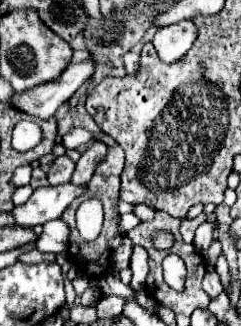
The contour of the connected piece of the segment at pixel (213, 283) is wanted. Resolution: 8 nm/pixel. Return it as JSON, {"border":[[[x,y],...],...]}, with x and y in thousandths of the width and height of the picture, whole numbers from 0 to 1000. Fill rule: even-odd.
{"border":[[[863,819],[855,850],[846,850],[846,862],[838,862],[838,880],[846,880],[846,893],[855,893],[871,911],[896,911],[913,893],[929,893],[921,862],[913,862],[913,844],[896,837],[888,819]]]}

